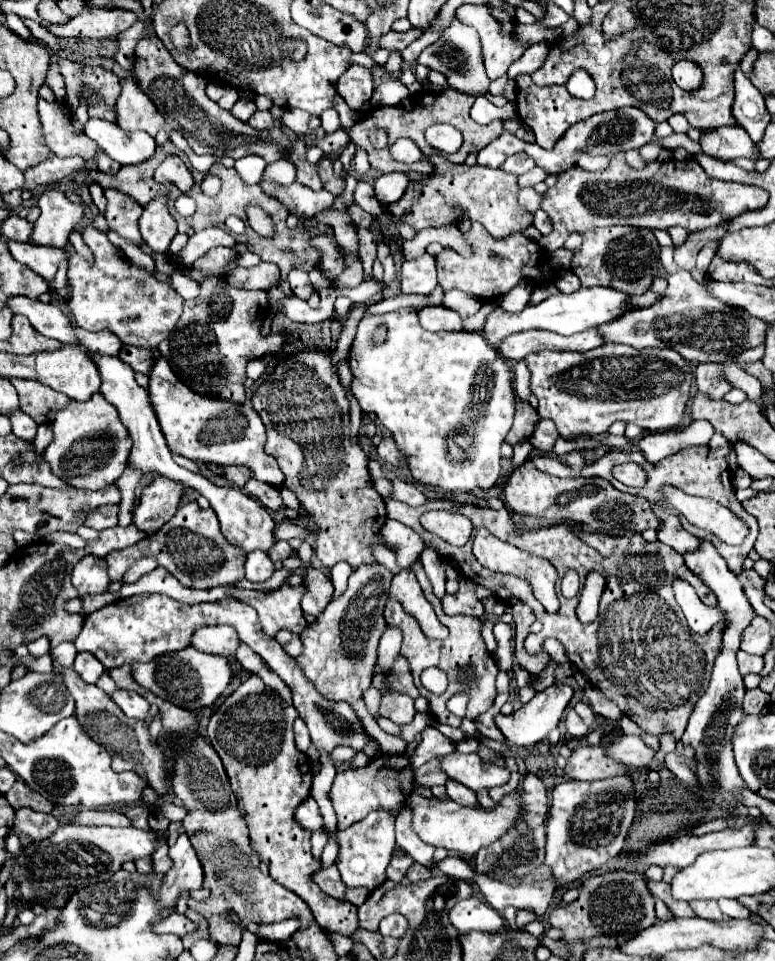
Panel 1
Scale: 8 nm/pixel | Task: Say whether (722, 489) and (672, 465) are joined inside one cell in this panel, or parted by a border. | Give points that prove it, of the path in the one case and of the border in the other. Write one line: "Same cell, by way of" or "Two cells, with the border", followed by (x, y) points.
Same cell, by way of (701, 474)

